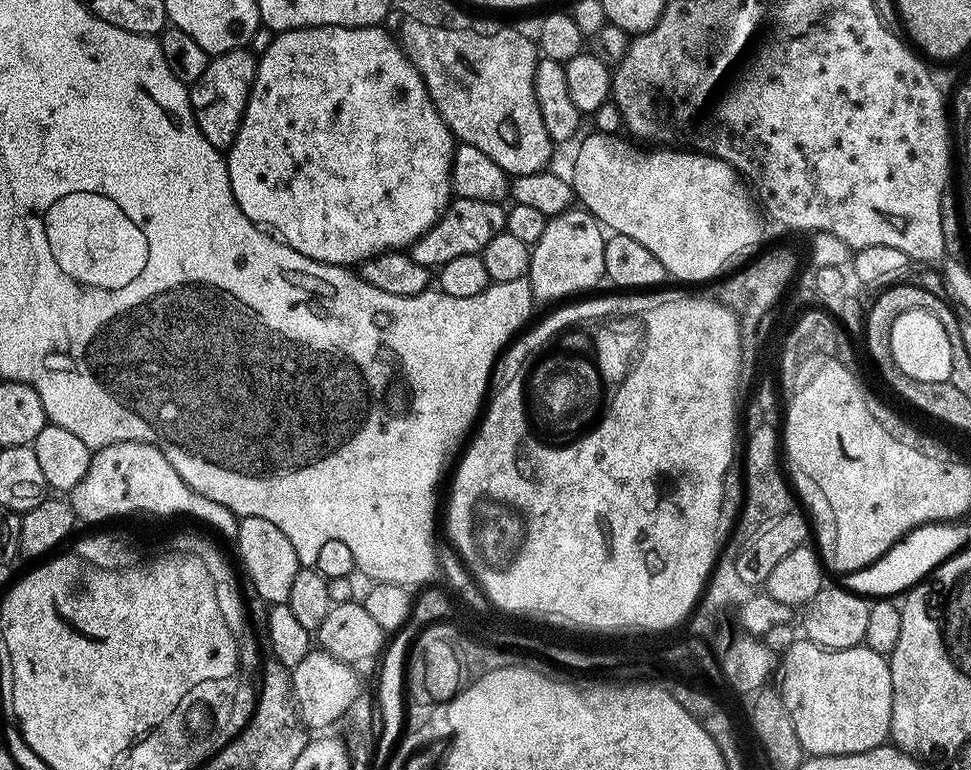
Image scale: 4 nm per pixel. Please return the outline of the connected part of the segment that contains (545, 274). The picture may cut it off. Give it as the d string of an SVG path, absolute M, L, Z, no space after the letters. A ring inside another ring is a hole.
M566 216L560 217L560 224L556 224L556 228L545 225L542 238L534 246L528 275L537 305L557 305L579 297L576 295L588 292L605 281L607 239L601 232L598 228L586 228Z

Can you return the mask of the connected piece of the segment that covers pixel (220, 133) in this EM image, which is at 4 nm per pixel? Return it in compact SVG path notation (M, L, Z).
M252 50L228 52L225 56L215 57L209 63L203 80L195 85L192 106L196 110L196 121L202 134L206 134L215 148L228 150L236 143L236 135L245 124L248 106L254 95L257 69L258 56Z

